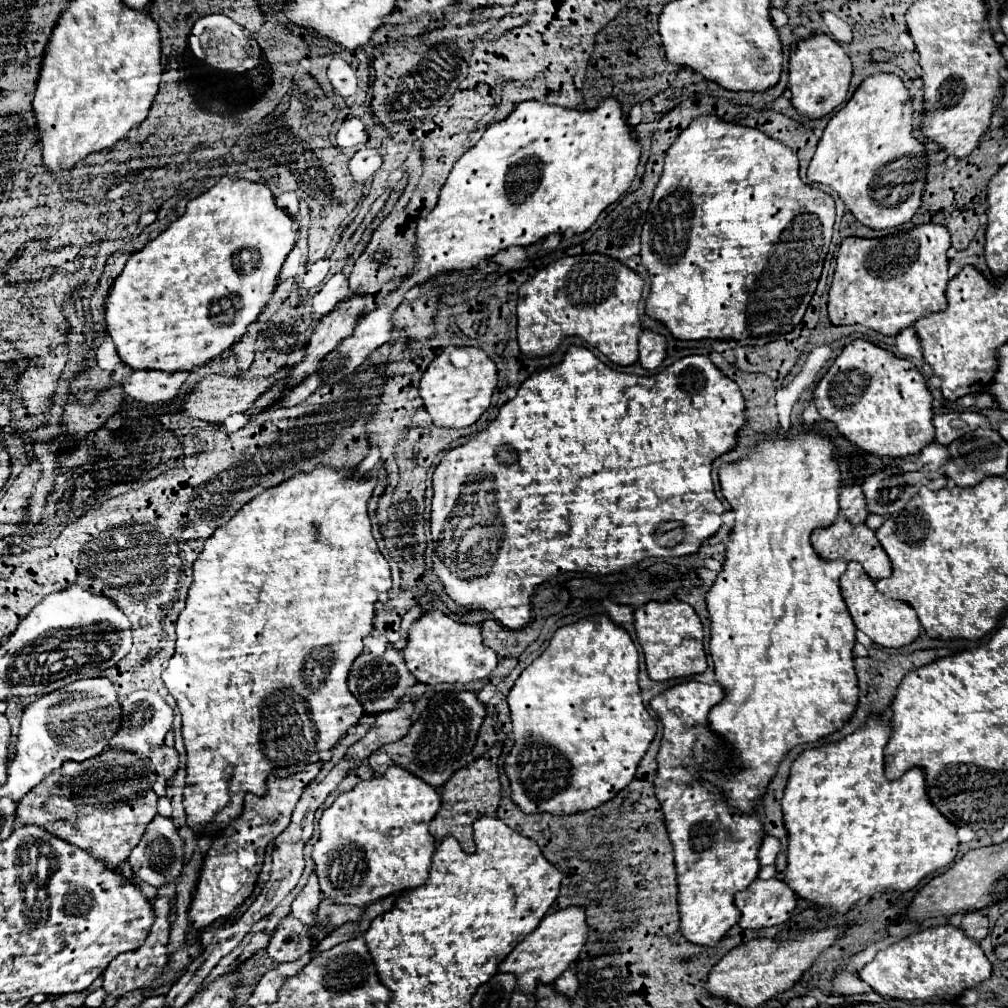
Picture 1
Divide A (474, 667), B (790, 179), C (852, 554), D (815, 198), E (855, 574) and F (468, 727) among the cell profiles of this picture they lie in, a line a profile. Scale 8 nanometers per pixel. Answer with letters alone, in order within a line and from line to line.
A
B D
C
E
F

